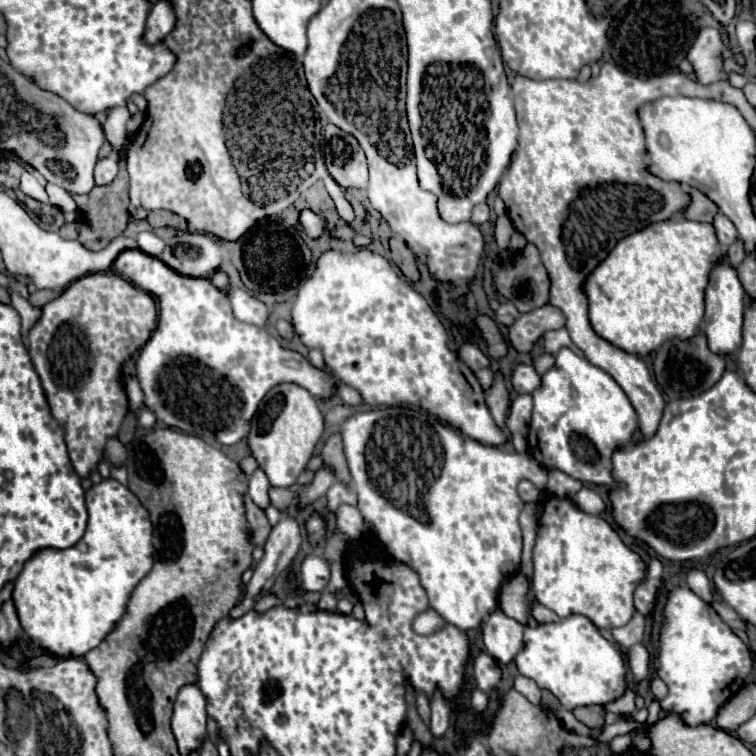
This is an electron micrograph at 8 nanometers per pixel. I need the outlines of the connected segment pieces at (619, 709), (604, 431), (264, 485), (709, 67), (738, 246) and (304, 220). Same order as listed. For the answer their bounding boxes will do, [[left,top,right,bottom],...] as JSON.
[[608,690,636,716],[528,348,638,488],[250,468,270,508],[688,28,726,84],[728,238,746,266],[298,208,328,238]]

